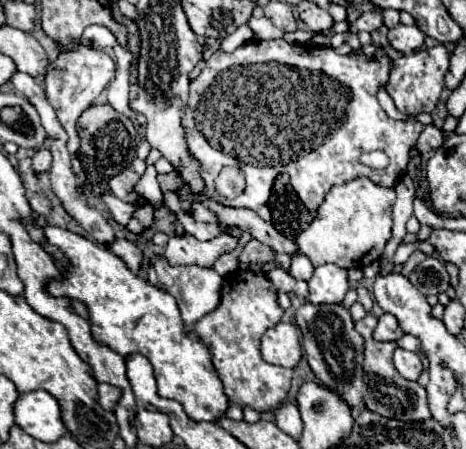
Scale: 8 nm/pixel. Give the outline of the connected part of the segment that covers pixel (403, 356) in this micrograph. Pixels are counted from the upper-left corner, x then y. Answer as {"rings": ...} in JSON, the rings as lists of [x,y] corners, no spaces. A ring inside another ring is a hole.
{"rings":[[[395,348],[393,352],[393,364],[397,368],[397,372],[407,378],[407,380],[417,380],[423,366],[421,366],[421,360],[415,352],[409,352],[409,350],[403,350],[403,348]]]}

